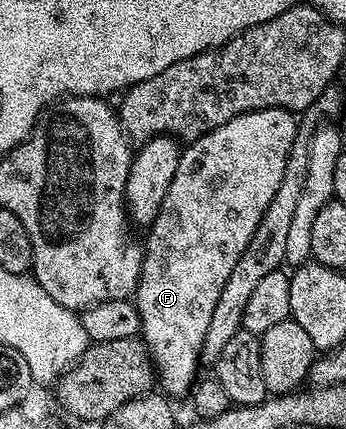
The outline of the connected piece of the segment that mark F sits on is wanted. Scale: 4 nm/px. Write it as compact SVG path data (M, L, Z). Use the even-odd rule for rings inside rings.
M281 107L247 111L226 121L226 125L218 125L218 129L191 140L180 152L174 181L170 181L170 189L166 189L166 197L162 197L162 209L158 209L158 217L154 217L146 231L148 244L144 247L144 264L138 267L140 280L134 296L140 318L139 334L148 347L155 382L165 396L187 396L197 382L196 370L202 367L200 350L206 329L210 329L214 305L218 305L218 297L222 297L230 269L234 269L238 257L246 253L246 245L250 245L250 237L254 237L258 221L262 221L262 213L266 213L266 205L274 201L274 193L278 193L278 185L282 185L292 146L298 142L296 119L293 112Z

